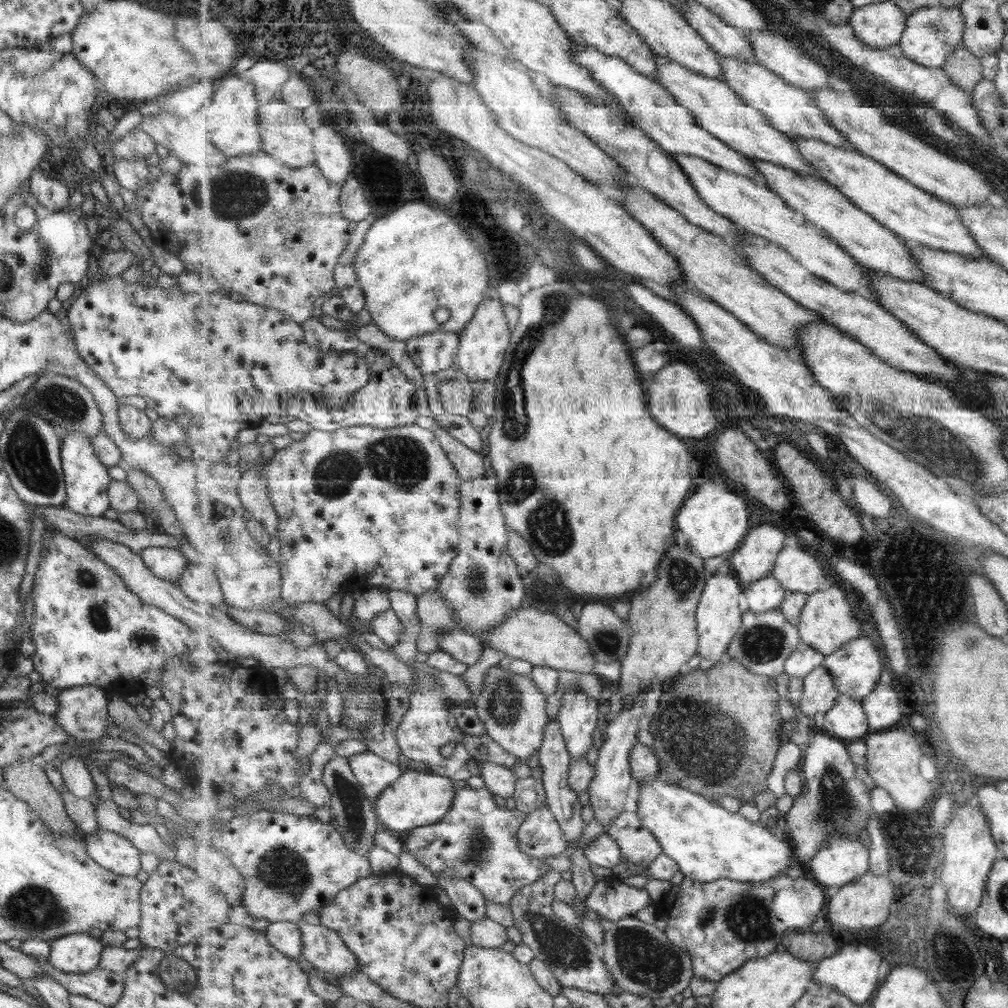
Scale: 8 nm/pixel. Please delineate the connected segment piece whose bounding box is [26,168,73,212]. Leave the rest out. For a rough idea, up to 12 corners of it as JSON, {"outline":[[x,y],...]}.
{"outline":[[31,171],[26,188],[51,212],[66,208],[73,197],[69,187]]}

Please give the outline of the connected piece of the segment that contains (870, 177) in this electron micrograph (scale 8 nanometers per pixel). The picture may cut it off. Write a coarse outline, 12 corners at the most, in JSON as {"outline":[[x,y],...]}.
{"outline":[[815,138],[803,159],[907,243],[987,258],[945,199]]}

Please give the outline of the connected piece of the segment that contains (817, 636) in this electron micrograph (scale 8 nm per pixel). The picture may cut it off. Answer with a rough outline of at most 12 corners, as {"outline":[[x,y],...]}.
{"outline":[[811,593],[798,625],[825,656],[862,637],[847,594]]}

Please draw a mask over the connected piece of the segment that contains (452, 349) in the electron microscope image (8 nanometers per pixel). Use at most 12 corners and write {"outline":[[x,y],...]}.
{"outline":[[457,332],[406,341],[423,375],[455,367]]}

